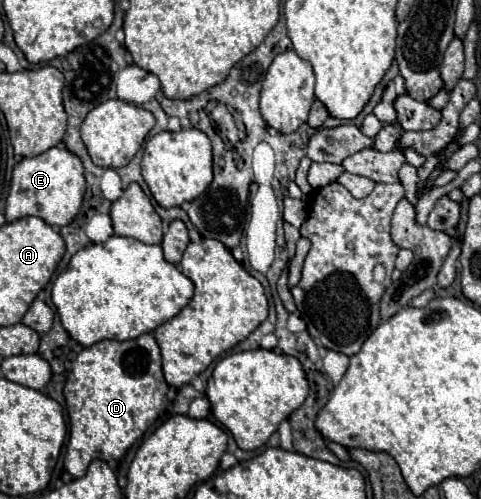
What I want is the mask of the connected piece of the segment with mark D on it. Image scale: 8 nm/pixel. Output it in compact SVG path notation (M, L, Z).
M143 333L131 341L115 341L105 339L91 347L85 347L77 359L73 361L73 367L69 371L69 377L65 381L65 401L67 401L67 413L71 423L69 443L67 443L67 455L65 455L65 469L73 477L83 477L87 471L87 465L95 459L121 459L135 441L139 441L145 431L153 425L153 421L159 417L159 411L167 405L167 391L169 385L161 371L161 353L155 337L151 333Z

